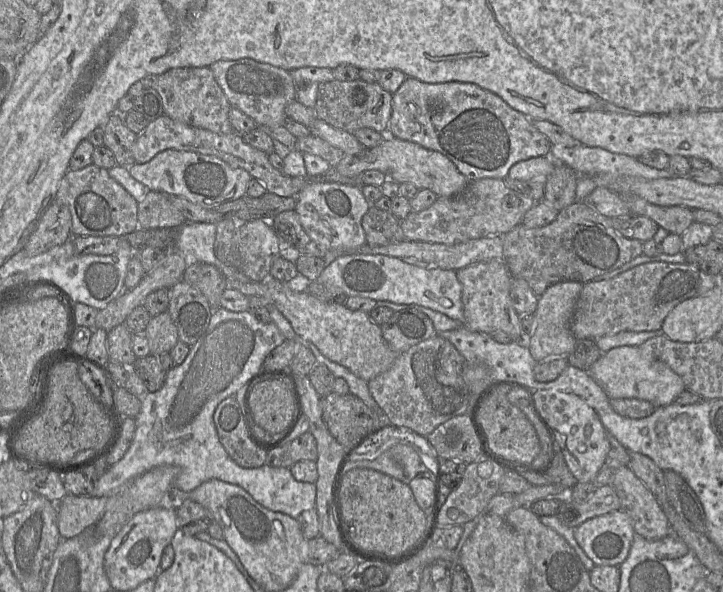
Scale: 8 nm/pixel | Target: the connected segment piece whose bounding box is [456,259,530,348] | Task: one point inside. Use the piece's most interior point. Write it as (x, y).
(487, 306)

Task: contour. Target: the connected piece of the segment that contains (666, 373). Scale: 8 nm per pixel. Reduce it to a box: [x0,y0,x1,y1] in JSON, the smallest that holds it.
[587,346,686,408]

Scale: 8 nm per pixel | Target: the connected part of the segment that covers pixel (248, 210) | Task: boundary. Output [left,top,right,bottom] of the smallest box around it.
[216,192,296,222]

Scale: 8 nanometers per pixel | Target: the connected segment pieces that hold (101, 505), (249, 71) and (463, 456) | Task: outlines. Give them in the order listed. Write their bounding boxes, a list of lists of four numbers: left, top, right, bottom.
[[57,494,108,539],[209,58,296,127],[427,416,486,464]]

